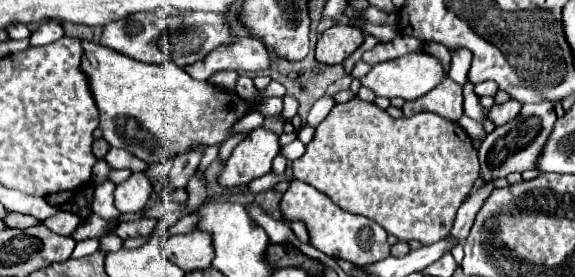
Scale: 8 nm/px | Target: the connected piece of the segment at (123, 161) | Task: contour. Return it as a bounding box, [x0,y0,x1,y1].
[104,148,148,172]

